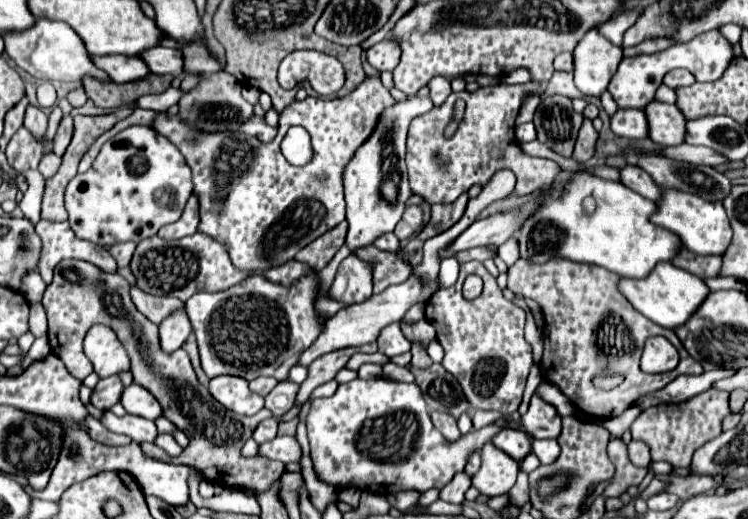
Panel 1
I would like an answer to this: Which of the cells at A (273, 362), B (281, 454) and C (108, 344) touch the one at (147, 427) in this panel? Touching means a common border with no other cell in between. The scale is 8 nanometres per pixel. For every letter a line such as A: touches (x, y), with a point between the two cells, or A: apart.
A: apart
B: apart
C: apart

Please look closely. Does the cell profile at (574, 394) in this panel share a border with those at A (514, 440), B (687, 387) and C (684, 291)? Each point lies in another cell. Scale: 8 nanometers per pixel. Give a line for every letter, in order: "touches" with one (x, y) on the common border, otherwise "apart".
A: apart
B: touches (668, 383)
C: touches (638, 310)

